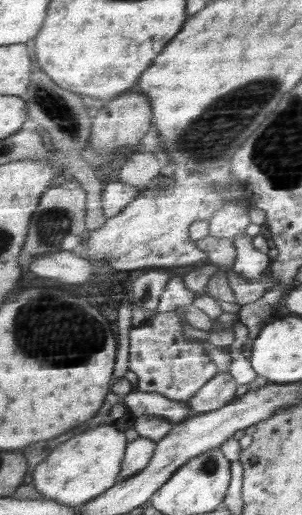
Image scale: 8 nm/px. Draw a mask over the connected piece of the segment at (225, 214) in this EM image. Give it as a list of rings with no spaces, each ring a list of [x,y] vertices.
[[[227,202],[225,207],[216,212],[211,219],[209,235],[234,241],[248,230],[250,224],[252,224],[252,218],[248,209],[241,207],[238,203]]]

